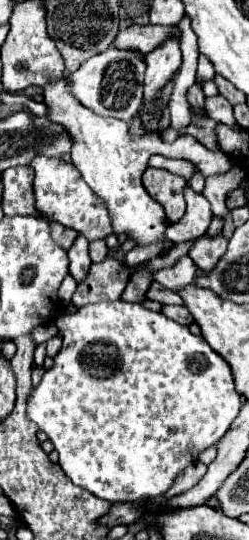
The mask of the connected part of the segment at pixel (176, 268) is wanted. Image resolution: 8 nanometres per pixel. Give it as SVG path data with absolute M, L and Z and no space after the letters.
M182 256L172 268L166 268L166 270L160 270L154 274L154 280L160 282L162 286L174 290L174 292L180 292L184 290L196 276L196 264L192 262L190 256Z

